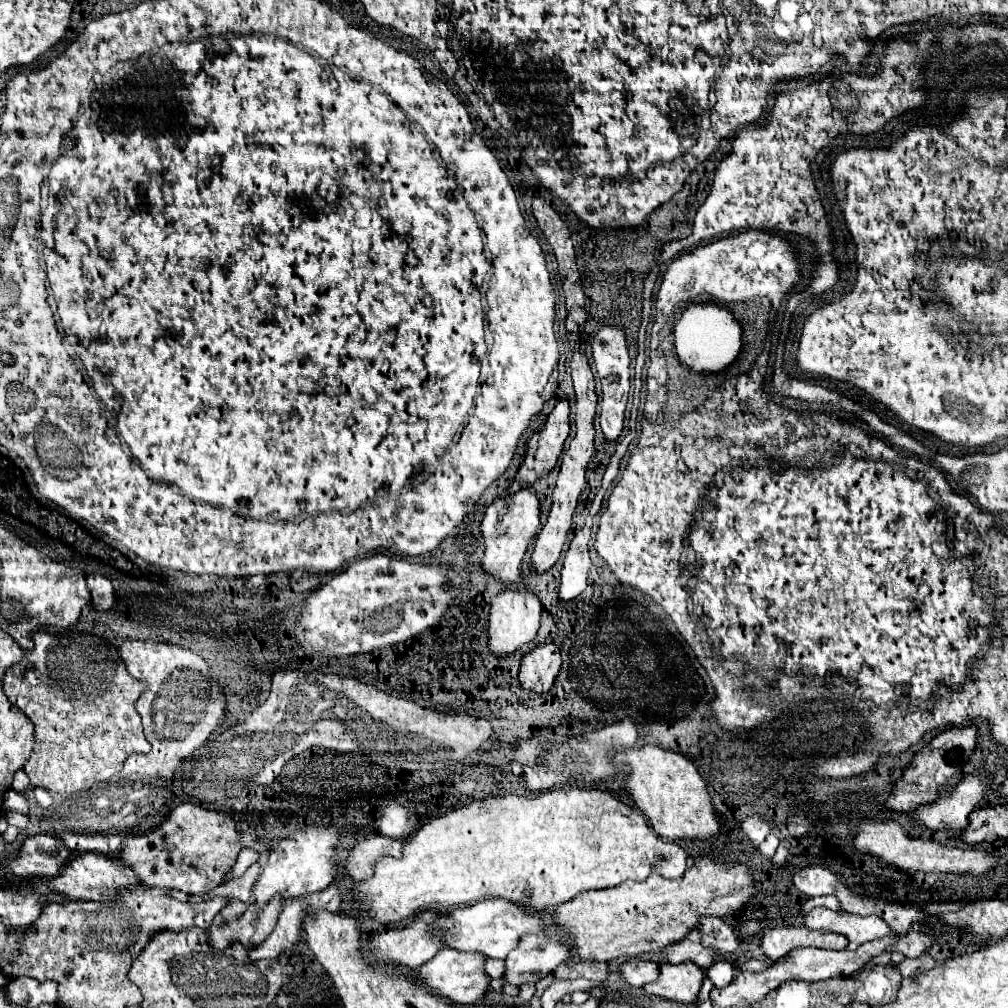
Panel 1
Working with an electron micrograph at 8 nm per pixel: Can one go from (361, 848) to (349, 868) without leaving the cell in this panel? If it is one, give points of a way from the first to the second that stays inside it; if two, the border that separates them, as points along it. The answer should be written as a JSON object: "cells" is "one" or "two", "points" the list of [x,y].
{"cells":"one","points":[[356,858]]}

